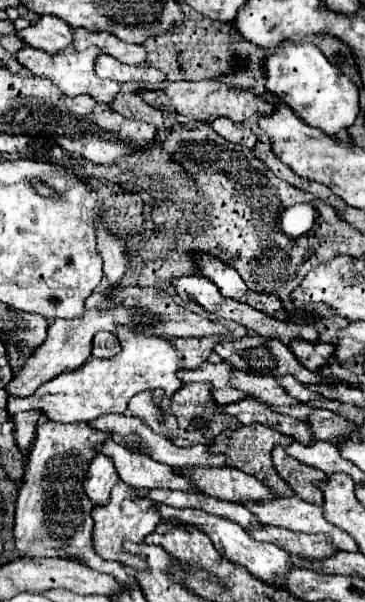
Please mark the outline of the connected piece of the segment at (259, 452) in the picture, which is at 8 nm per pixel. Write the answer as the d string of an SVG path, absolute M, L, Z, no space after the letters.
M248 425L248 427L238 427L238 429L226 429L222 431L210 445L210 453L226 453L226 457L230 457L230 465L232 467L238 467L238 469L244 469L248 475L252 477L258 477L258 481L262 481L264 485L270 485L270 489L274 489L274 493L278 493L280 497L292 497L292 489L280 479L280 475L276 473L274 465L272 465L272 449L282 445L290 445L294 439L288 437L288 435L282 435L278 433L276 429L272 427L266 427L266 425Z

